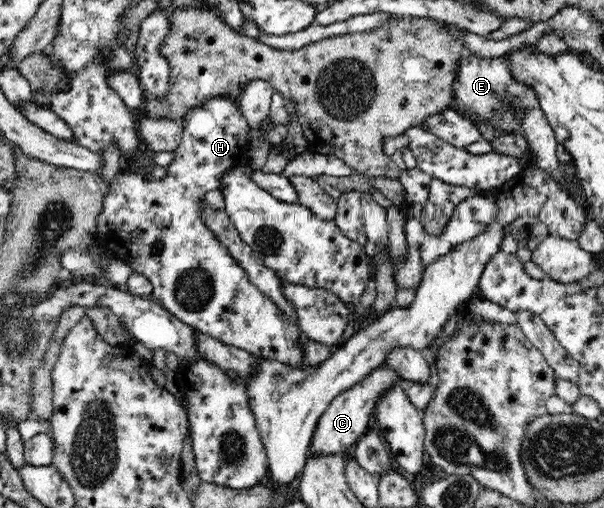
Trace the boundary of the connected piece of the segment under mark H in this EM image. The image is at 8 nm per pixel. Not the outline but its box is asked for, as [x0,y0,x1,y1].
[95,96,304,368]

